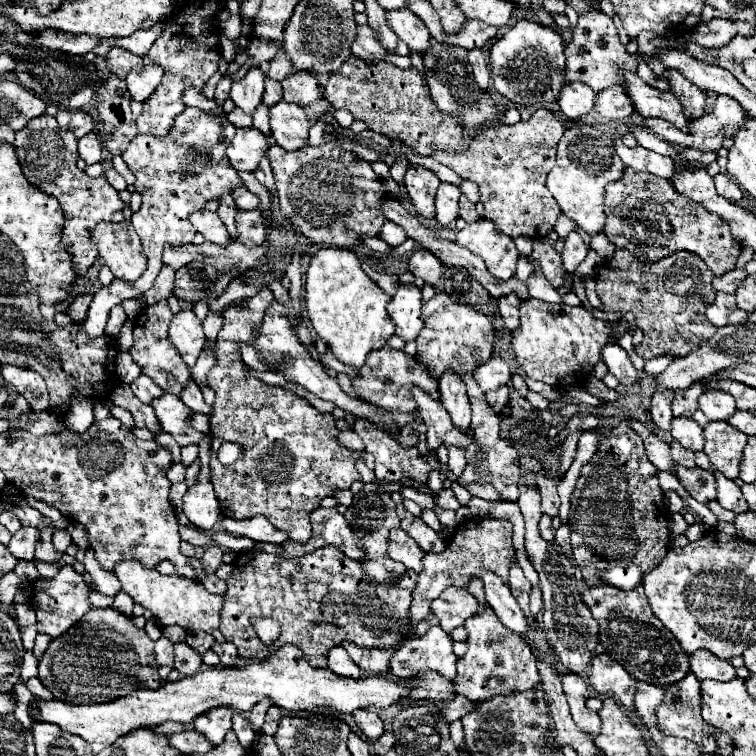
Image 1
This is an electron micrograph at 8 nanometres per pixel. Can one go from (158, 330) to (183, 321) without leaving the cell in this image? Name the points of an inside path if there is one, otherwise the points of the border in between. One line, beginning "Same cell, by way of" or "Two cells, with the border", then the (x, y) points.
Two cells, with the border (173, 317), (168, 328), (168, 338), (173, 347), (176, 347), (178, 354), (180, 354), (184, 362), (191, 369)

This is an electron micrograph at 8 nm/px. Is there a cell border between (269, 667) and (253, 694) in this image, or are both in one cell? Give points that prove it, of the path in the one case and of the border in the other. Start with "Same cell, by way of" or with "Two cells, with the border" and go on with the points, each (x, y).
Same cell, by way of (260, 681)

